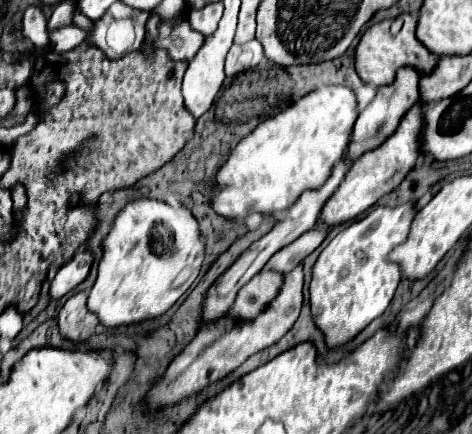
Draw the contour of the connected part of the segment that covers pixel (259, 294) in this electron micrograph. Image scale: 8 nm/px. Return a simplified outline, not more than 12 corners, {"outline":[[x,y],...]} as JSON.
{"outline":[[260,271],[236,295],[230,315],[256,317],[278,293],[282,273]]}

